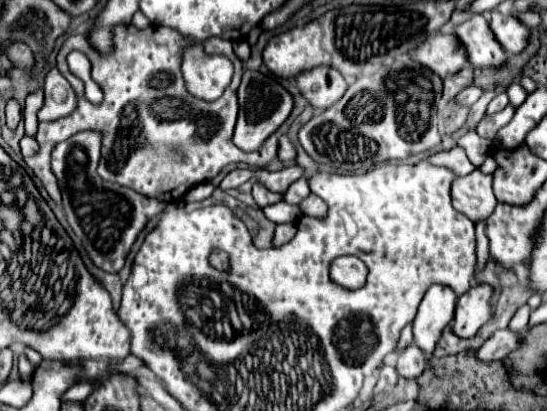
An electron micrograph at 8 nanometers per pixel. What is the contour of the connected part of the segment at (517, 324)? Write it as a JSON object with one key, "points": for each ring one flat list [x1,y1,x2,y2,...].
{"points":[[527,304,519,306,517,312,513,314,511,322,509,322,509,330,513,330,513,332,523,332,529,323,530,313,531,309]]}

